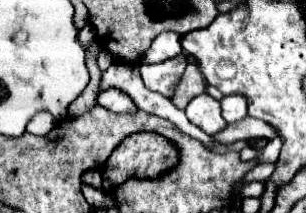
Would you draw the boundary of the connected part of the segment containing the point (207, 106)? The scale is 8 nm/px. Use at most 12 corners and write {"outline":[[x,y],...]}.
{"outline":[[195,96],[187,118],[217,134],[227,126],[221,106],[211,96]]}

